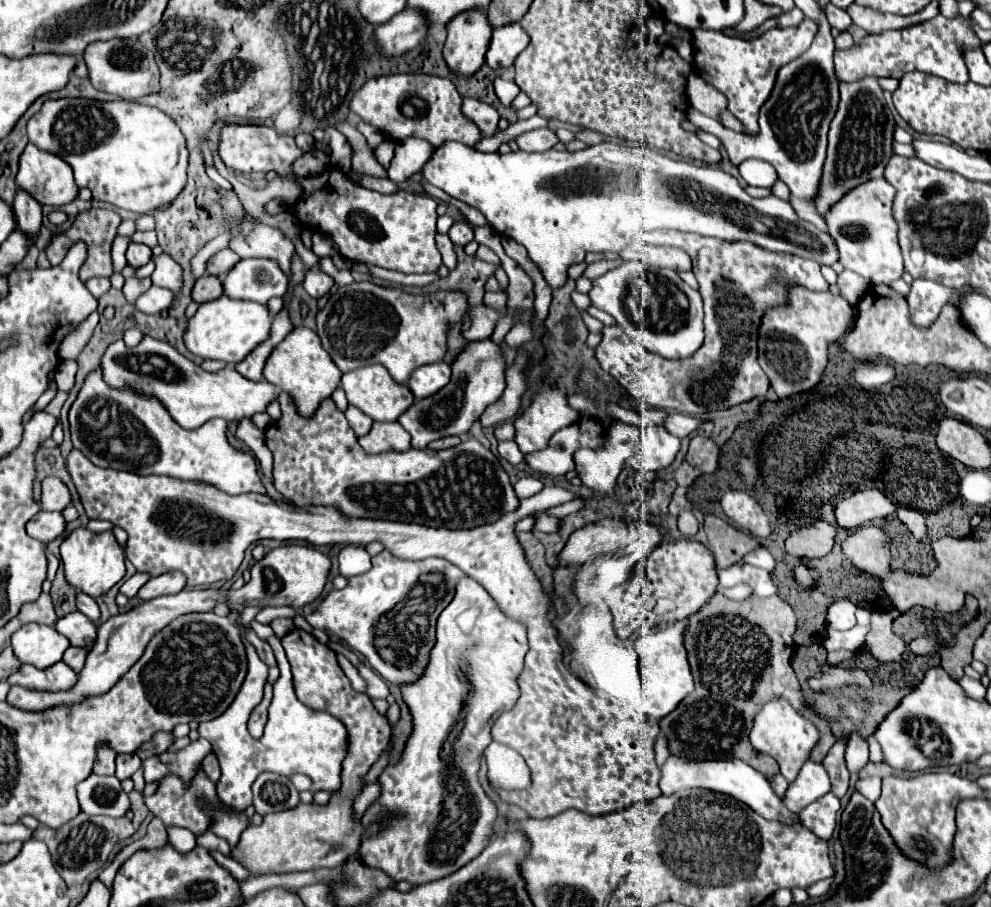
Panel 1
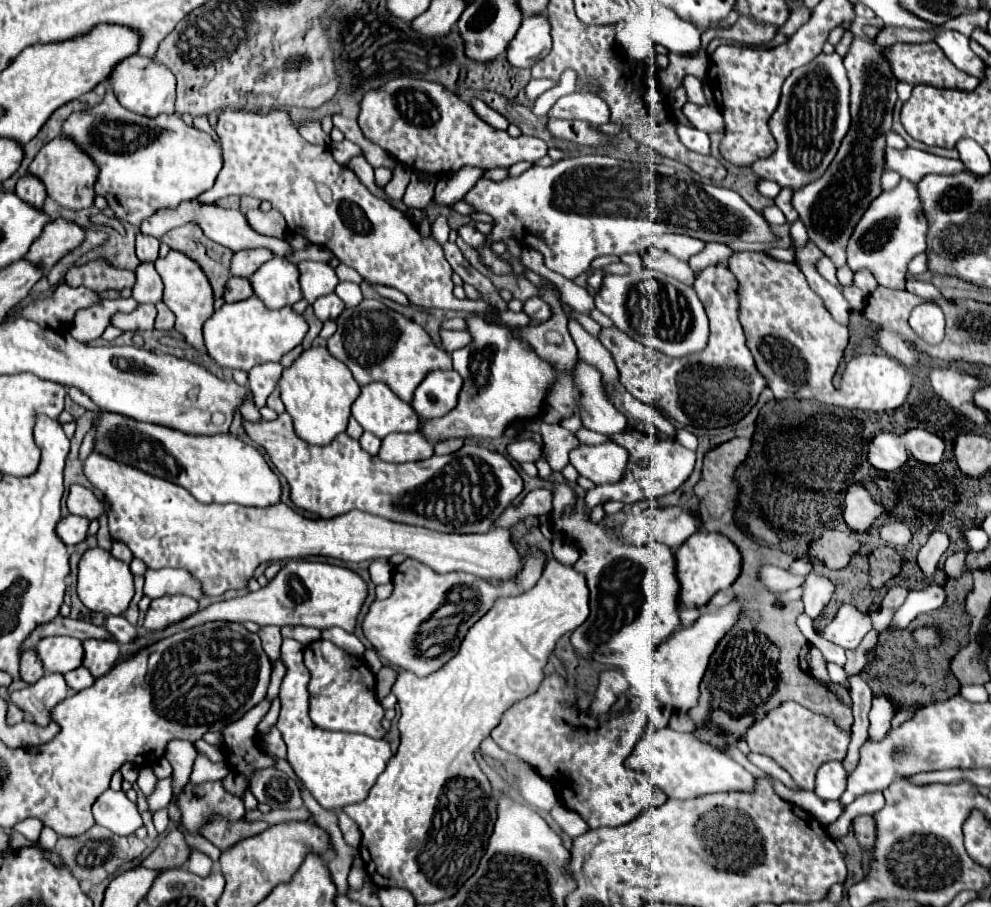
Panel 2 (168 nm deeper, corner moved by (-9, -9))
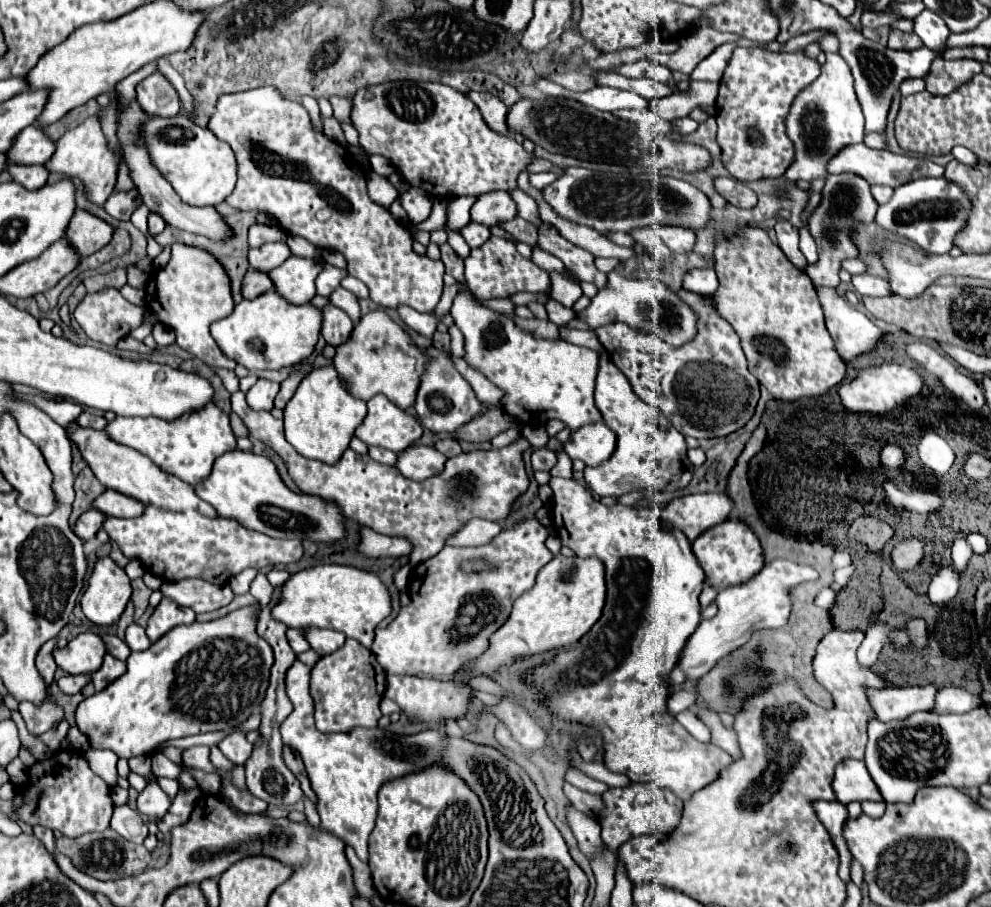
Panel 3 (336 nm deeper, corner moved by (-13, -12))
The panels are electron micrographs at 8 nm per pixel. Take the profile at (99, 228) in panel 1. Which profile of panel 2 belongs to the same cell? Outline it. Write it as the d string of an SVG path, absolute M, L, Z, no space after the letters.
M100 258L82 266L72 266L66 272L66 284L68 286L86 286L94 292L104 292L104 290L124 290L134 286L134 272L130 270L120 270L112 266L108 260Z

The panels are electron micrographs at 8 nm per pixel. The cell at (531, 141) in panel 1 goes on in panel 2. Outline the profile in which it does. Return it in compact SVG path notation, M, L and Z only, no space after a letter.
M394 78L366 92L360 104L358 124L366 138L392 154L398 162L434 176L458 170L464 164L486 170L496 166L510 168L520 160L538 162L548 154L544 140L536 136L512 138L506 130L488 126L456 92L428 80Z

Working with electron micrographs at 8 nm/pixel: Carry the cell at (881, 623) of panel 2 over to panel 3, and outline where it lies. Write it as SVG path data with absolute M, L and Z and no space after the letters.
M948 561L932 577L932 587L928 591L928 597L932 603L946 603L946 601L952 601L956 593L958 593L958 573Z

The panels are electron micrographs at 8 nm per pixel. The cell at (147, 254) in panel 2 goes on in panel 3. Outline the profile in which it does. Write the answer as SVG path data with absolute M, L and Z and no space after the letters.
M150 211L150 215L148 215L148 231L150 231L150 235L154 237L154 235L162 233L162 231L164 231L164 227L166 227L166 221L164 221L158 213Z

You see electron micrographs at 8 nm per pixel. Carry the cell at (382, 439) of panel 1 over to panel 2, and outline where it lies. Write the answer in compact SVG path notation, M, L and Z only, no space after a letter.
M390 434L382 440L378 458L384 462L416 462L430 458L434 446L422 438L422 434Z

